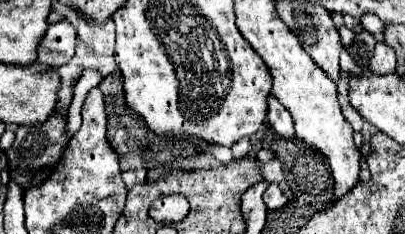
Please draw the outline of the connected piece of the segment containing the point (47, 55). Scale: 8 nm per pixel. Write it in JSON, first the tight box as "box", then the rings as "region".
{"box":[38,20,76,66],"region":[[[62,20],[58,24],[50,24],[38,44],[38,62],[48,66],[64,66],[74,56],[74,44],[76,32],[70,22]]]}

